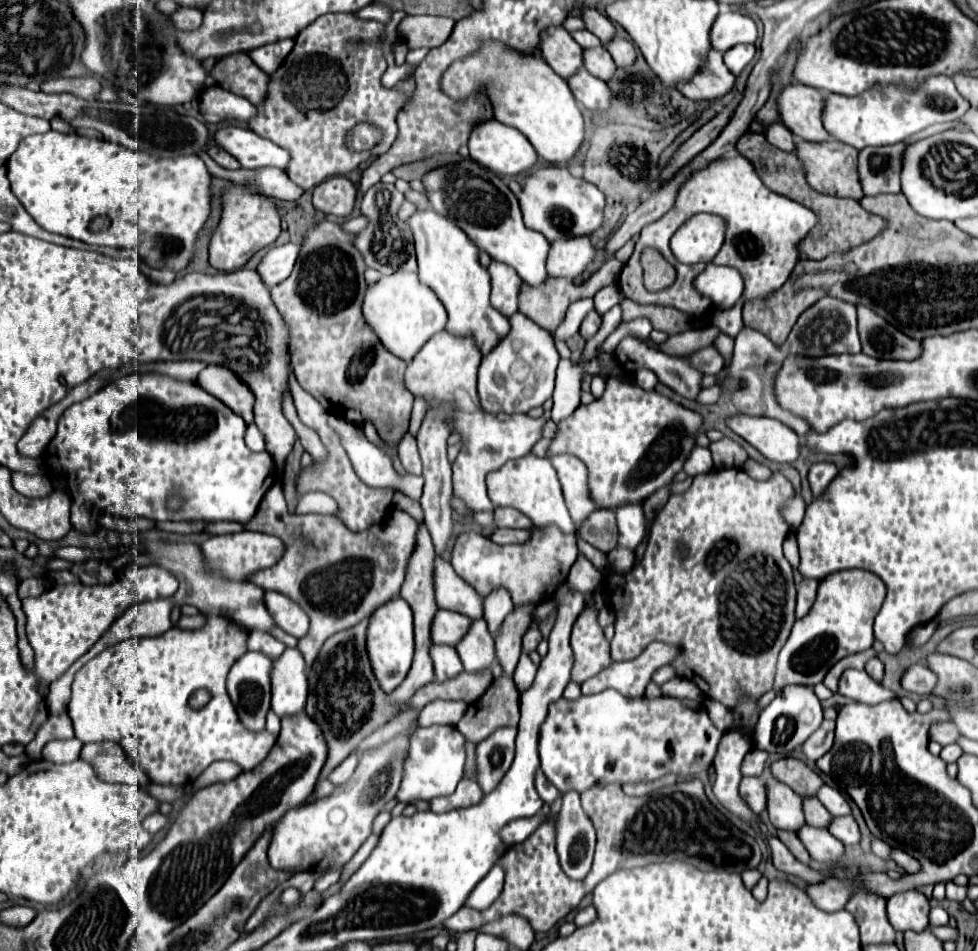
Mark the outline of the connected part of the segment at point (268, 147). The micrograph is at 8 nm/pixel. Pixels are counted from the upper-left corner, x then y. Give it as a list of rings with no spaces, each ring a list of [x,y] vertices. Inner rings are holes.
[[[224,126],[216,132],[216,142],[220,144],[220,148],[224,148],[226,152],[232,152],[232,156],[242,164],[242,168],[264,168],[264,166],[276,166],[280,170],[288,168],[290,162],[290,152],[286,148],[280,148],[278,144],[270,142],[268,138],[258,136],[254,130],[246,128],[246,126]]]

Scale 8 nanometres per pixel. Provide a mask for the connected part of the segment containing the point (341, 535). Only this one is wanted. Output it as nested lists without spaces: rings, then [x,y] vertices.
[[[274,484],[268,490],[268,496],[264,496],[256,516],[246,524],[246,528],[256,530],[256,532],[266,532],[266,534],[276,534],[286,542],[286,552],[280,558],[280,562],[272,568],[256,572],[252,576],[252,582],[262,586],[264,590],[276,590],[276,592],[290,596],[308,612],[310,632],[300,640],[298,650],[302,646],[302,656],[306,664],[312,666],[326,638],[330,638],[332,634],[340,630],[352,628],[354,624],[370,616],[380,604],[386,604],[388,600],[400,594],[400,586],[406,576],[408,560],[416,548],[416,532],[420,524],[410,514],[402,510],[392,510],[382,526],[372,526],[370,530],[356,534],[356,532],[350,532],[336,516],[322,516],[322,514],[302,514],[300,516],[300,514],[286,512],[286,500],[282,494],[282,486]]]

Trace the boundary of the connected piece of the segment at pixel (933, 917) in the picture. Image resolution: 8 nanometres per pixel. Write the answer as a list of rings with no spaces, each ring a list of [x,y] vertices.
[[[934,906],[930,910],[930,924],[932,926],[944,926],[944,924],[948,924],[948,912],[942,906]]]

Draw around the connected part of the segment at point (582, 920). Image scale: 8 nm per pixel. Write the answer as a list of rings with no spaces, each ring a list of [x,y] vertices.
[[[586,906],[586,908],[578,910],[574,922],[576,922],[576,926],[586,926],[586,924],[594,922],[594,918],[596,918],[596,910],[594,910],[594,906]]]

